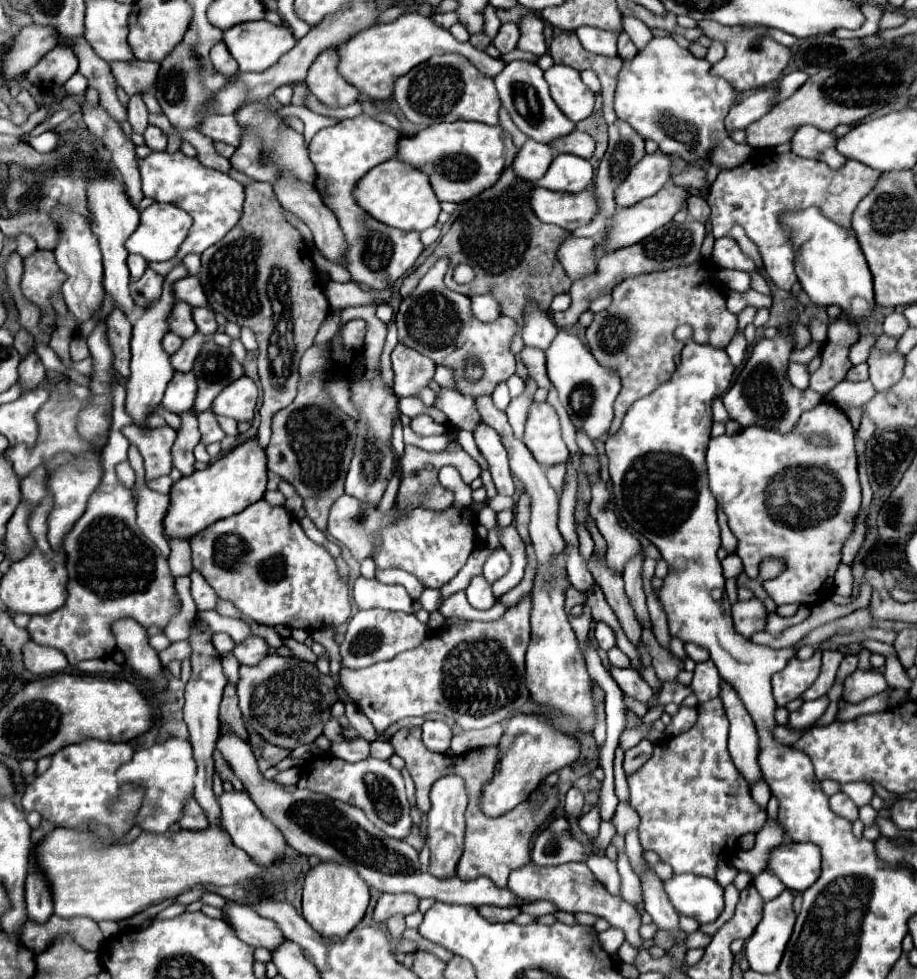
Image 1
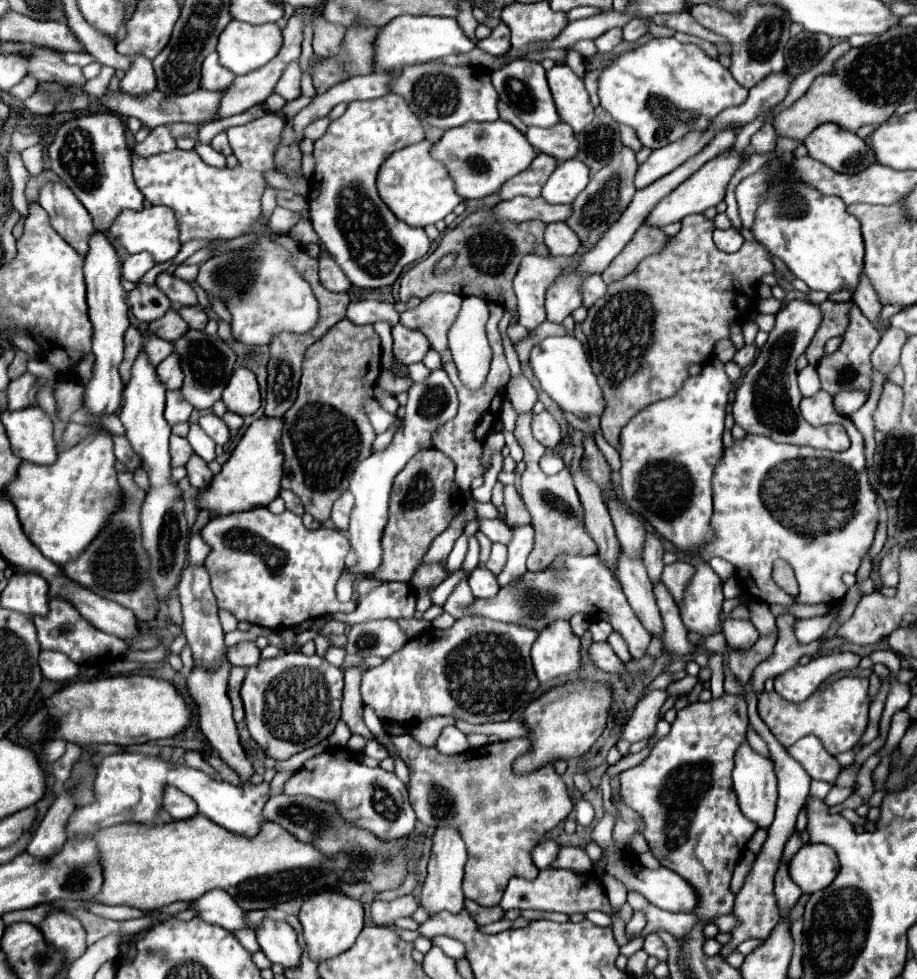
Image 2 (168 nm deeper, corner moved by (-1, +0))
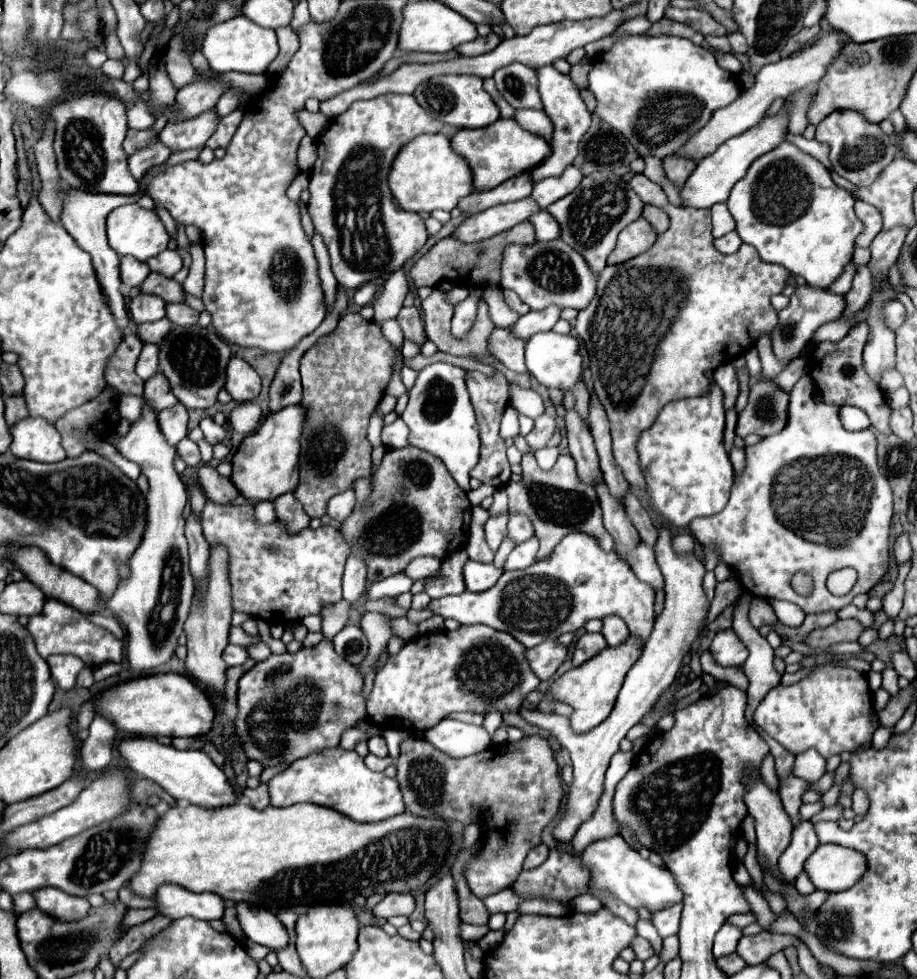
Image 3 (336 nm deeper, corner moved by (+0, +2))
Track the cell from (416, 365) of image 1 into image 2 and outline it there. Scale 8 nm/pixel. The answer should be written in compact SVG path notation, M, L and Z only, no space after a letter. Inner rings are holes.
M396 324L392 328L392 336L394 336L394 356L400 364L410 366L414 362L424 360L430 344L422 332L408 330L402 324Z

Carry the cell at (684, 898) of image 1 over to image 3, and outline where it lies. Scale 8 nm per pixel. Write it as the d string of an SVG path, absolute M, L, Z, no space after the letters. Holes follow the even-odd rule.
M603 838L589 844L581 854L581 864L589 870L589 892L593 896L609 892L613 898L625 902L629 908L647 908L651 912L669 908L683 898L671 872L641 858L641 854L633 850L623 838Z

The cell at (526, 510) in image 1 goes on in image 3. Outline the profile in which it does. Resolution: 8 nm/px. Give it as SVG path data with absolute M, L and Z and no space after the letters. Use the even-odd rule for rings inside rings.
M529 450L521 460L521 466L523 466L521 484L507 484L505 492L509 496L509 512L523 512L533 522L535 536L541 542L537 558L541 560L541 558L549 556L553 552L553 548L563 540L563 536L567 536L571 532L591 534L601 542L603 550L607 550L607 552L613 550L615 540L603 526L597 494L593 488L587 488L587 484L577 484L579 480L575 476L575 460L571 458L571 454L559 456L557 464L551 470L541 470L537 466L537 460L533 454L535 452Z

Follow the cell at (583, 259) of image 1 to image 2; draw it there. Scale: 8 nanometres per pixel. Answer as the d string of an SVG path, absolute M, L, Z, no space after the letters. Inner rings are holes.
M564 222L548 224L544 240L552 256L574 256L580 252L580 238Z

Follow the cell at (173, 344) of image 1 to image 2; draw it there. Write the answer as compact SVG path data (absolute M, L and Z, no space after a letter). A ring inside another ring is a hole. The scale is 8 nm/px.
M150 336L150 338L146 340L146 344L144 344L144 350L146 350L146 354L148 354L148 360L156 366L156 364L160 364L166 356L170 356L170 354L174 352L174 344L168 342L168 340L160 340L160 338L156 338L156 336Z

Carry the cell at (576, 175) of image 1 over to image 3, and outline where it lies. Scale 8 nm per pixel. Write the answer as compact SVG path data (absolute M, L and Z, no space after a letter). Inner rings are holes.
M567 166L561 176L555 178L545 178L533 186L531 198L539 204L541 210L545 210L549 204L557 202L559 198L571 194L579 184L581 184L581 170L575 166Z

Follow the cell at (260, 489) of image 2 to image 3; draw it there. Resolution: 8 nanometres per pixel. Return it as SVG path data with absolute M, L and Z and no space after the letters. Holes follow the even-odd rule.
M301 404L271 414L253 434L249 434L233 456L231 480L245 498L275 500L285 492L293 492L299 484L299 436L303 430L305 410Z

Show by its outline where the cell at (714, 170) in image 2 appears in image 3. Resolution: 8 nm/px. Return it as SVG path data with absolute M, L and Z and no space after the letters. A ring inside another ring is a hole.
M785 104L775 116L765 116L751 130L747 130L747 132L735 136L735 138L725 140L713 154L705 156L697 164L697 168L693 170L693 174L689 176L685 186L681 188L681 198L683 198L685 206L711 208L717 202L725 202L729 198L731 188L745 176L745 172L751 166L751 162L757 160L759 156L763 156L765 152L777 148L785 140L787 126L789 126L789 104Z

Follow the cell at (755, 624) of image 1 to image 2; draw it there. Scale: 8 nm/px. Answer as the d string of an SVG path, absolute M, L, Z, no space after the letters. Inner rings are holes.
M726 618L722 624L724 636L728 646L732 648L752 648L754 642L758 640L758 630L754 628L754 624L750 620L734 620L734 618Z

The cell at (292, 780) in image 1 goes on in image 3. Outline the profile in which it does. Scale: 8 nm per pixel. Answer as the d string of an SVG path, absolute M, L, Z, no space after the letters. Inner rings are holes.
M149 736L123 738L119 742L117 750L135 774L139 774L147 780L153 780L169 796L173 796L177 800L187 798L191 804L197 804L197 806L203 806L203 808L219 808L219 806L237 802L233 788L229 786L223 770L217 768L213 764L213 760L201 750L177 750L173 746L159 744L155 738L149 738Z

